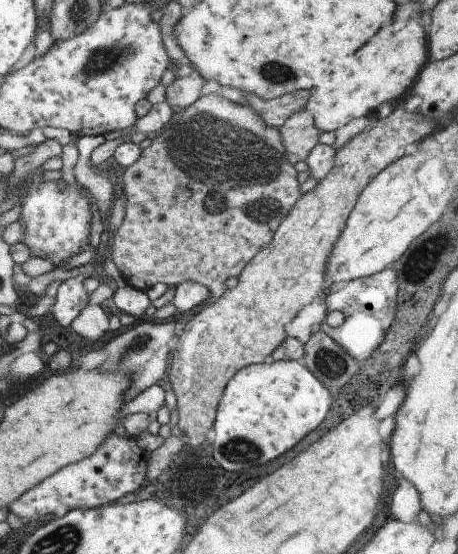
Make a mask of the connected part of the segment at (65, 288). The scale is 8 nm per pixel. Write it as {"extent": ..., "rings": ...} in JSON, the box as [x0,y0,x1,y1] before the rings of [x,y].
{"extent":[53,275,89,327],"rings":[[[79,275],[75,279],[69,279],[67,283],[61,283],[55,305],[53,305],[53,317],[59,325],[71,327],[73,321],[89,307],[89,291],[85,287],[85,279]]]}

